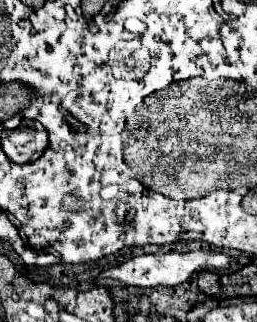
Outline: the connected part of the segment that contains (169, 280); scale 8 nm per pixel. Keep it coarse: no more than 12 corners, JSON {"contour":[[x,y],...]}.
{"contour":[[211,250],[141,254],[98,276],[127,286],[177,286],[229,268]]}

